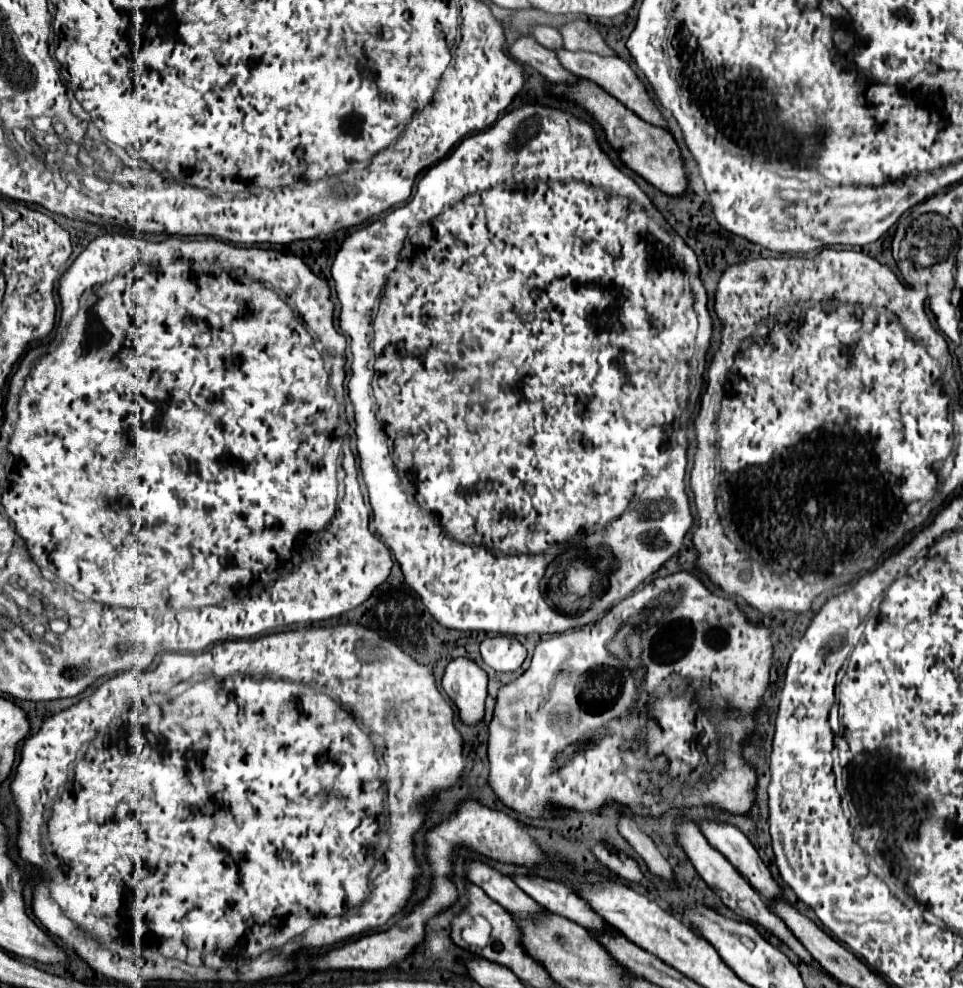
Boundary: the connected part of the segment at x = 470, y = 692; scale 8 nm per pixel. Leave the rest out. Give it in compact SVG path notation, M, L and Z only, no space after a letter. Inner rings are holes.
M458 657L448 663L442 677L442 689L458 709L464 725L474 727L484 719L484 701L488 695L488 677L474 661Z

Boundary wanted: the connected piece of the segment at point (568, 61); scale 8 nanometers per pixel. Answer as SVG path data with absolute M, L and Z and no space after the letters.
M554 49L560 65L564 69L568 69L570 73L574 73L576 77L584 77L594 81L596 85L600 85L606 93L610 93L614 99L618 99L624 107L628 107L630 111L634 111L640 119L652 123L652 125L660 125L666 127L666 121L662 119L658 107L654 105L654 101L648 97L642 81L636 77L636 73L620 59L620 57L604 57L598 53L588 53L588 51L568 51L568 49Z

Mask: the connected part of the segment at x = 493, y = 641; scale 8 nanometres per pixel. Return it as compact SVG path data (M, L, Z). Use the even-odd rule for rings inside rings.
M490 637L480 643L482 659L488 667L500 673L520 669L526 659L526 649L514 637Z

